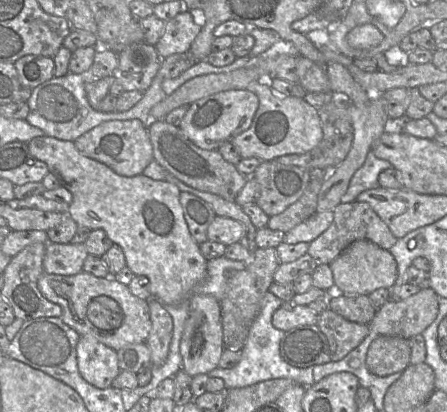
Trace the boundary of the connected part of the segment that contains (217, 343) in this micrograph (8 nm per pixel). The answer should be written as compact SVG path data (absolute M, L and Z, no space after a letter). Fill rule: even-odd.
M192 293L186 300L174 308L187 311L187 319L181 334L179 351L182 357L182 368L190 376L208 374L218 367L222 353L226 349L223 342L223 328L220 303L212 295Z

